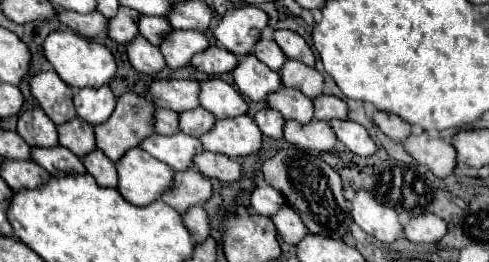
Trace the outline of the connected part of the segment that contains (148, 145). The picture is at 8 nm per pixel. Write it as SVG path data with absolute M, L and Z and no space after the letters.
M184 132L176 136L150 136L150 140L144 140L142 148L178 172L194 168L194 158L204 152L200 140Z

